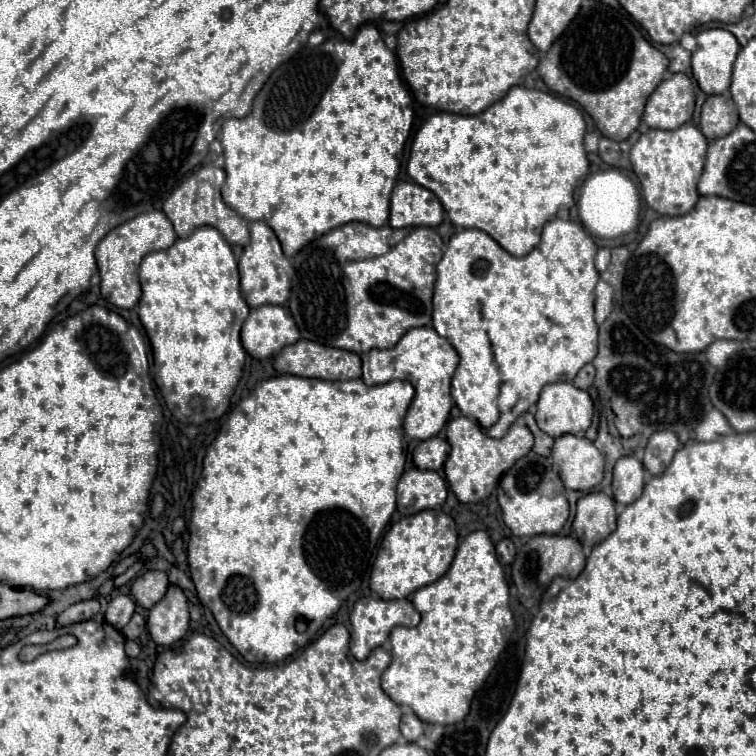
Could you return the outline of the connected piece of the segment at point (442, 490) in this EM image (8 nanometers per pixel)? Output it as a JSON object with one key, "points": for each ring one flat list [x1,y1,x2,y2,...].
{"points":[[412,467,404,471,398,483,398,511,400,515,414,515,422,509,434,509,446,501,446,495,446,481,436,471]]}

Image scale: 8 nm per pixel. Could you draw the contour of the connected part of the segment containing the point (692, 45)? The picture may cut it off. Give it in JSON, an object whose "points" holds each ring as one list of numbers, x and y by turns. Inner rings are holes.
{"points":[[704,29,700,31,696,37,692,33,686,33,682,39,680,39,680,45,686,49,686,51,694,51,692,53,692,75,694,79,698,81,700,89,706,93,706,95,718,95,718,93,724,93,730,85,730,75,732,75,732,65,734,65,734,59,740,51,740,43,736,41,736,37,726,31,726,29],[696,39,698,39,698,49,696,49]]}

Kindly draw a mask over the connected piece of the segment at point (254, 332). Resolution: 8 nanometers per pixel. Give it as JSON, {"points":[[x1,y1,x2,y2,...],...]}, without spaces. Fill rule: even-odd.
{"points":[[262,305,250,311,242,325,242,345,254,359,266,359,300,339,290,311,280,305]]}

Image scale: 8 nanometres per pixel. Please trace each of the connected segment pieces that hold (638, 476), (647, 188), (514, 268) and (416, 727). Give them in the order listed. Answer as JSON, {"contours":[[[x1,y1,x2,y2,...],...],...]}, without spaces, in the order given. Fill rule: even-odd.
{"contours":[[[634,455,618,459,618,463,614,467,614,481,612,481,612,491,614,491,616,503,628,505,642,495,644,473,646,471,644,471,642,461,638,461]],[[686,123,672,131,650,129,646,131,630,151,630,163,640,179,646,203,660,215,686,215,700,199,696,185,704,169,708,141,694,125]],[[552,219,544,225,542,231,542,241,540,245,530,251,526,257,514,257,510,253,506,253,488,233,480,231,480,229,462,229,458,233,452,235,446,253,442,255,440,263,436,265,436,282,433,293,433,313,432,324,436,332,446,338,452,347,458,351,460,355,460,363,458,369,452,377,452,399,456,401,458,409,462,411,464,417,476,421,486,435,500,439,506,435,506,431,510,429,510,425,518,419,518,415,526,413,530,409,530,405,534,405,538,401,538,395,542,391,544,385,548,383,556,383,556,381,572,381,576,377,576,373,590,363,596,357,596,347,598,347,598,325,594,321,594,287,600,279,598,271,594,269,594,255,596,255,598,247,592,241,592,237,584,231,582,225,574,223,574,221,564,221,564,219]],[[404,711,402,723,400,723,400,731,402,731,402,737,408,743,416,743,418,737,424,733,424,723,412,711]]]}

